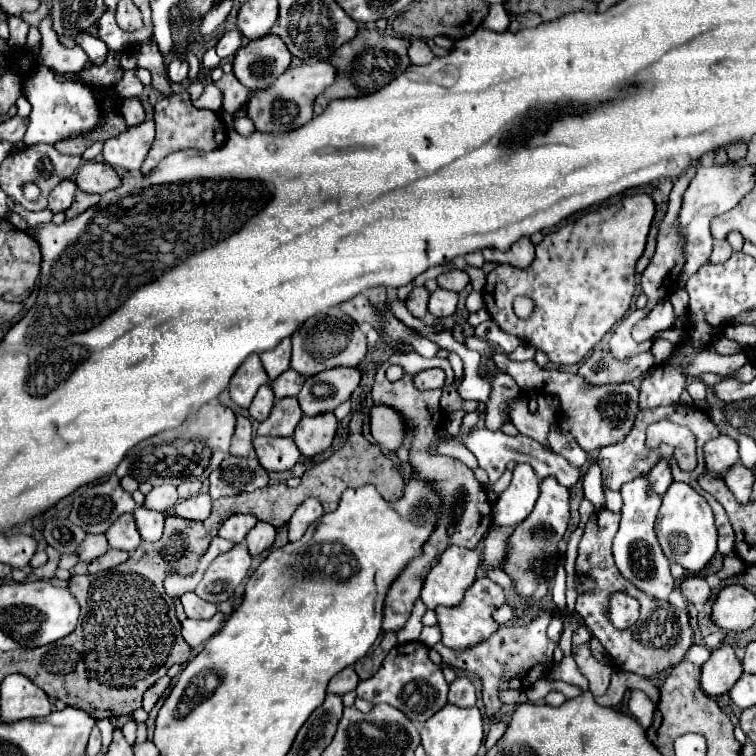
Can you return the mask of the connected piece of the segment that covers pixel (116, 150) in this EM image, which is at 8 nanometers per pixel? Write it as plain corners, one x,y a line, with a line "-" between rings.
145,120
143,124
131,126
119,136
107,140
103,146
103,158
113,168
137,172
153,144
153,138
155,138
155,122

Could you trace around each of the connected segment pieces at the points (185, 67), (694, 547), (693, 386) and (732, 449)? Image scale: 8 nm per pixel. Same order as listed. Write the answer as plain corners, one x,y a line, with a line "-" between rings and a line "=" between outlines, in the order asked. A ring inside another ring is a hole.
173,60
167,68
167,76
171,82
183,82
187,78
189,72
189,64
185,60
=
673,482
667,492
663,494
663,504
659,508
655,532
659,538
659,544
669,558
669,562
681,564
691,574
699,572
707,566
707,562
717,552
717,530
713,520
713,510
705,502
703,496
699,496
689,484
685,482
=
693,380
693,382
689,382
687,384
687,392
689,392
689,396
693,398
693,400
703,400
705,398
705,384
701,382
701,380
=
729,436
713,438
705,444
705,464
707,470
713,474
725,474
727,468
739,462
737,442

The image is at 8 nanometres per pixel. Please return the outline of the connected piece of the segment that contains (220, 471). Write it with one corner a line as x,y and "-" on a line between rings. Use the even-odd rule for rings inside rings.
229,456
223,460
223,464
219,464
215,472
211,472
209,494
213,500
223,496
237,496
243,492
265,488
267,482
269,476
255,456
247,458

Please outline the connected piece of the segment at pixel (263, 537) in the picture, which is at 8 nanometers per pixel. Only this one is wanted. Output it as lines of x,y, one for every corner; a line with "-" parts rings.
257,522
247,534
247,550
251,556
257,556
263,550
271,548
273,540
275,540
275,528
267,522

